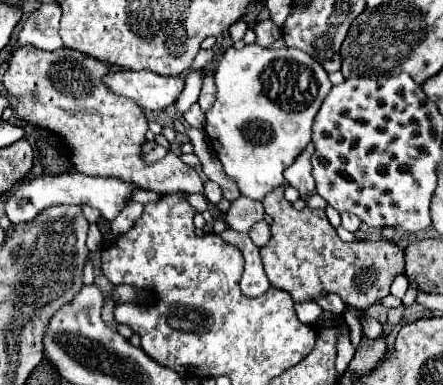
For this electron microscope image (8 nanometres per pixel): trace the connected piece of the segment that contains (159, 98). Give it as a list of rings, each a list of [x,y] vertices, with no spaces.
[[[151,70],[141,72],[109,72],[103,76],[107,90],[121,98],[135,100],[145,110],[165,110],[179,98],[183,80],[161,76]]]

